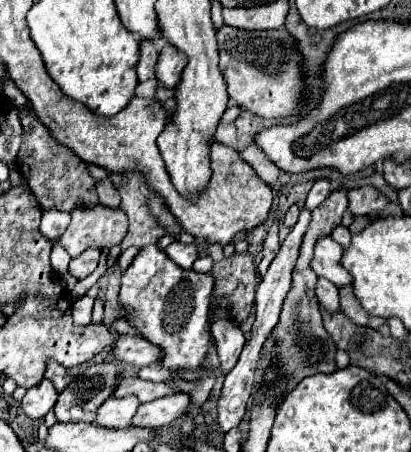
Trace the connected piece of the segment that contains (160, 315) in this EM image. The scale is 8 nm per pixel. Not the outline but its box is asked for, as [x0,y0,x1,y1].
[119,245,215,371]

